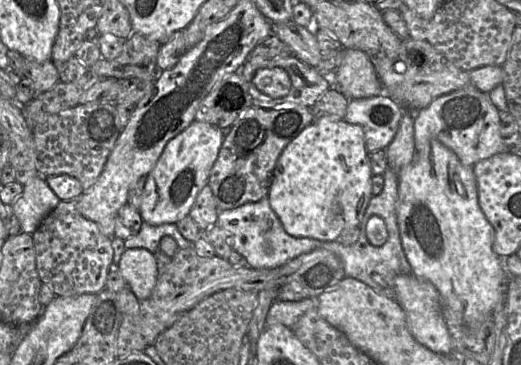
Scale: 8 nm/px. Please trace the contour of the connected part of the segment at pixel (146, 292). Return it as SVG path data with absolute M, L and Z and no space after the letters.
M144 248L126 249L118 267L127 287L139 301L151 296L158 277L154 254Z

